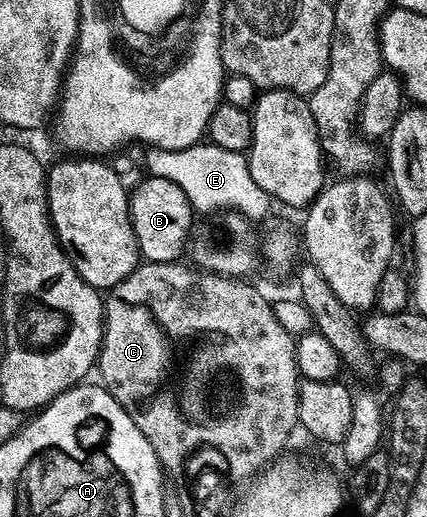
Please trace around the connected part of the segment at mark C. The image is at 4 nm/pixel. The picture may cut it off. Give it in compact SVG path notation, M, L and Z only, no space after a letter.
M111 295L110 298L108 296L104 304L104 340L101 342L101 351L98 355L97 371L98 373L100 371L102 382L105 385L108 383L119 385L119 387L105 387L119 403L122 403L122 401L135 401L135 399L151 393L153 387L163 377L163 371L165 371L167 359L169 359L169 346L173 341L146 304L123 301L122 298L116 295Z

